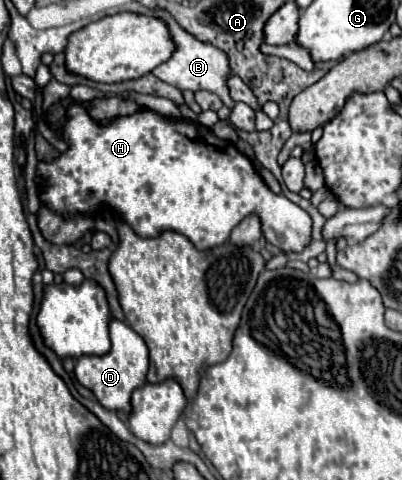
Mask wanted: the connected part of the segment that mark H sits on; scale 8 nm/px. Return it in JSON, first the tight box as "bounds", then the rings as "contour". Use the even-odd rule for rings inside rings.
{"bounds":[36,101,310,251],"contour":[[[72,101],[66,107],[64,117],[62,139],[66,141],[68,149],[50,163],[40,161],[36,167],[36,175],[42,179],[38,187],[40,201],[52,213],[62,217],[74,217],[76,213],[100,217],[108,211],[114,219],[128,223],[138,237],[160,237],[162,231],[174,231],[188,237],[200,251],[222,245],[228,241],[230,231],[244,217],[256,215],[266,241],[282,251],[302,251],[310,243],[310,215],[284,195],[272,193],[256,173],[252,161],[230,141],[218,139],[210,127],[192,123],[188,119],[164,117],[146,107],[140,107],[132,115],[120,115],[108,125],[98,125],[78,101]]]}

